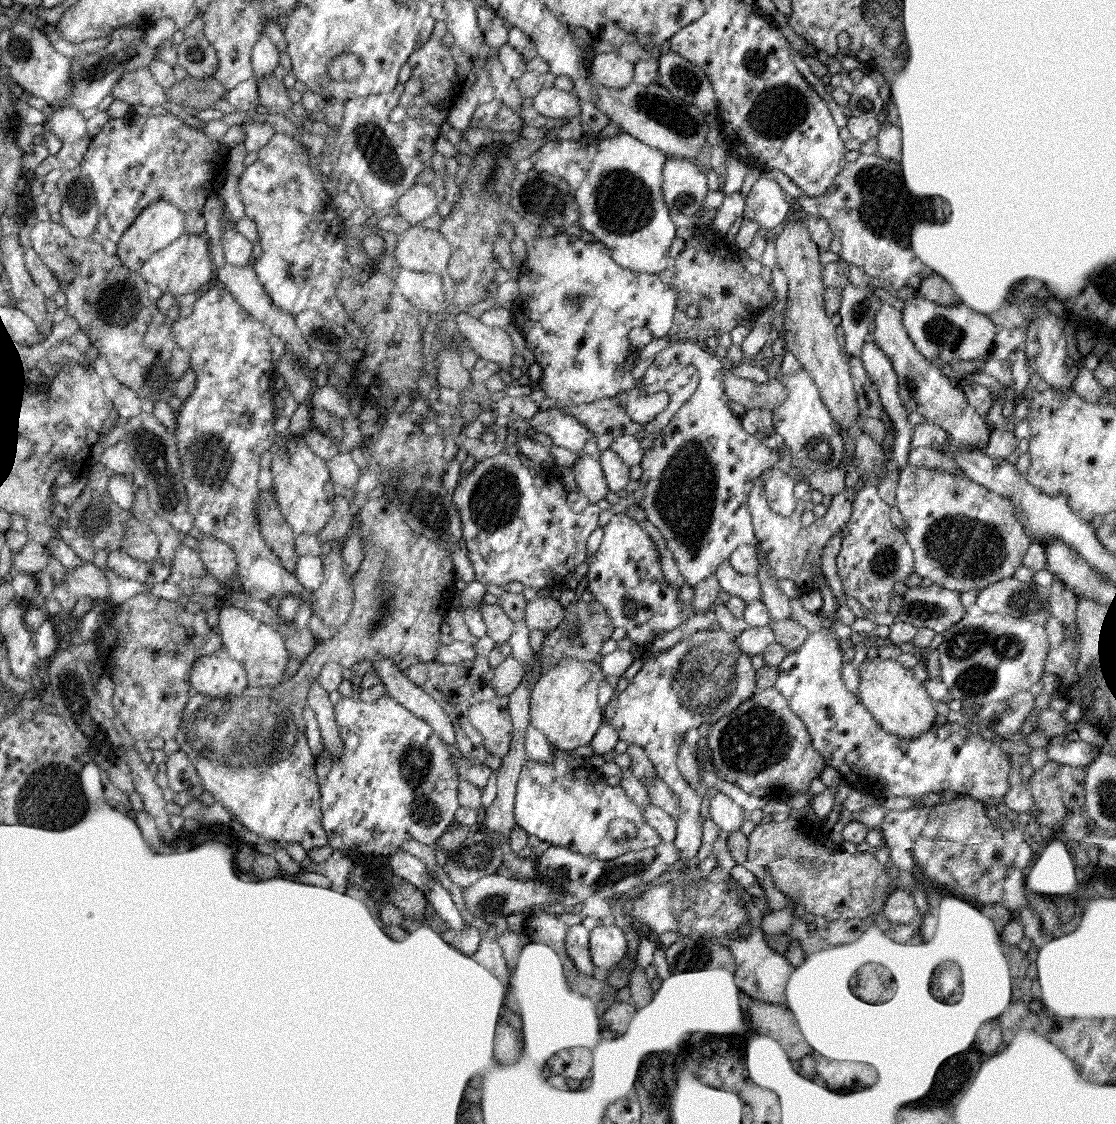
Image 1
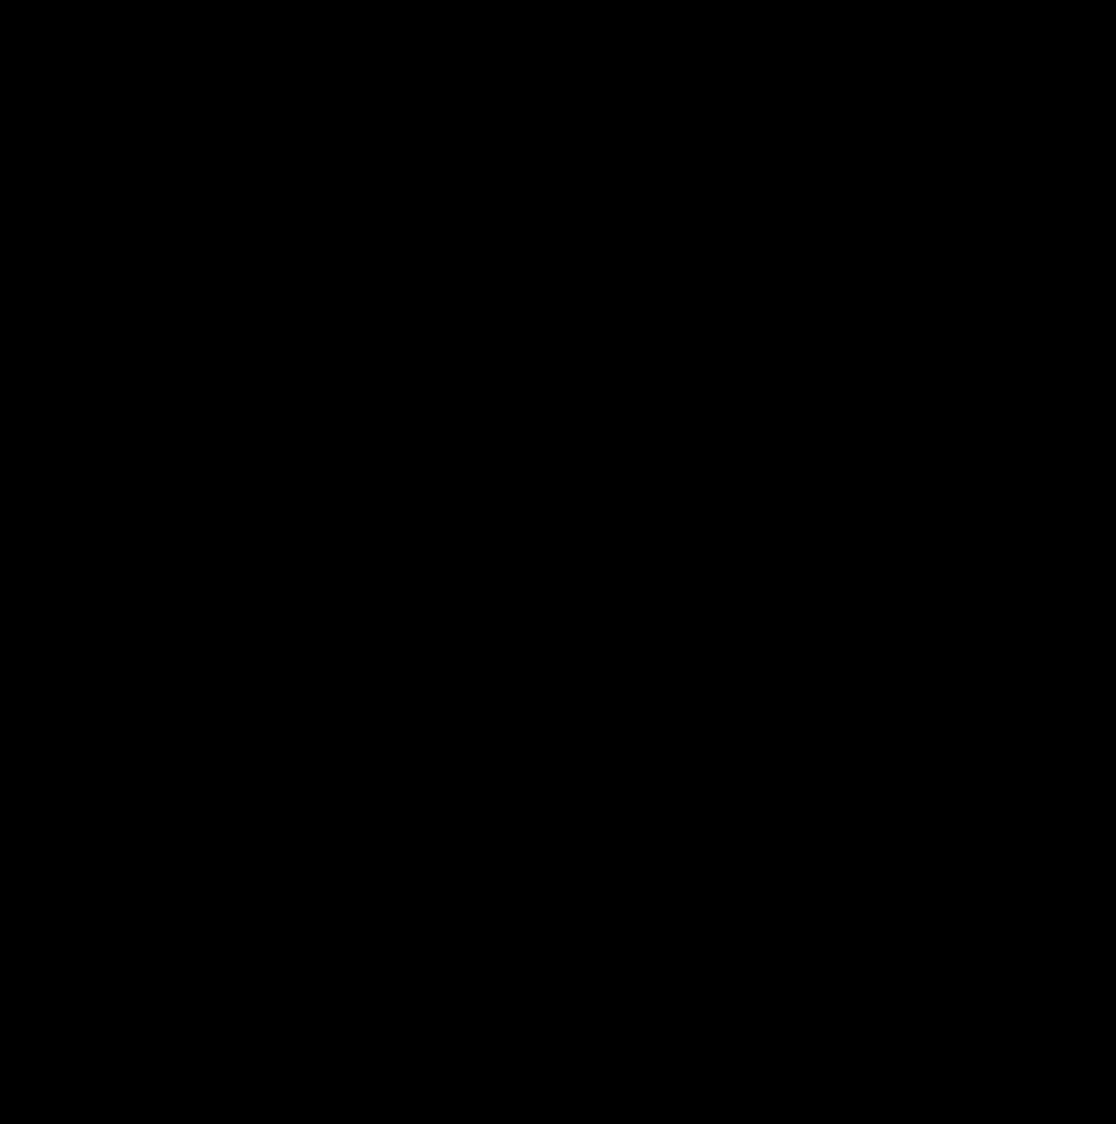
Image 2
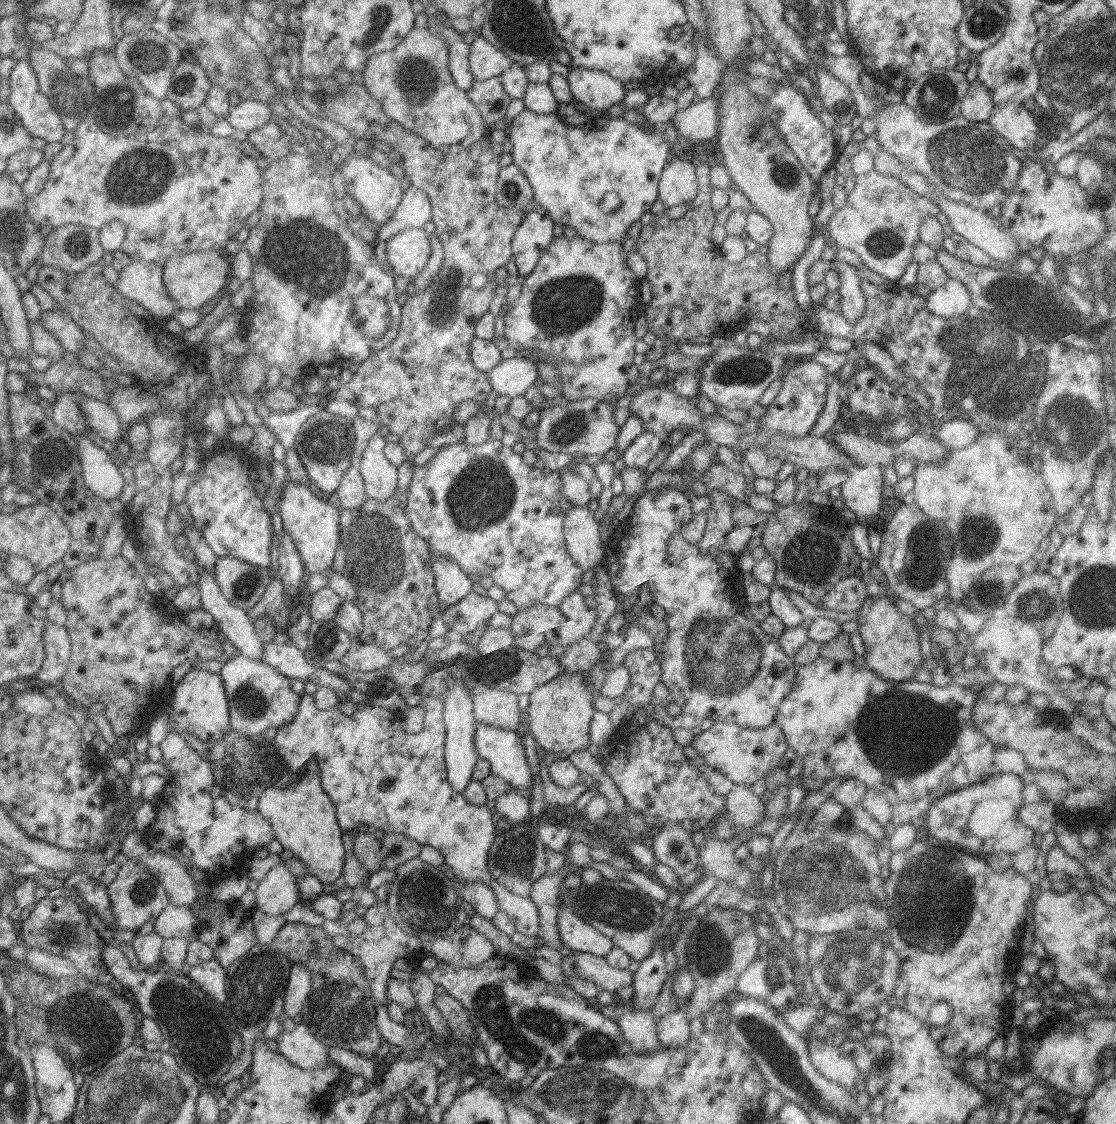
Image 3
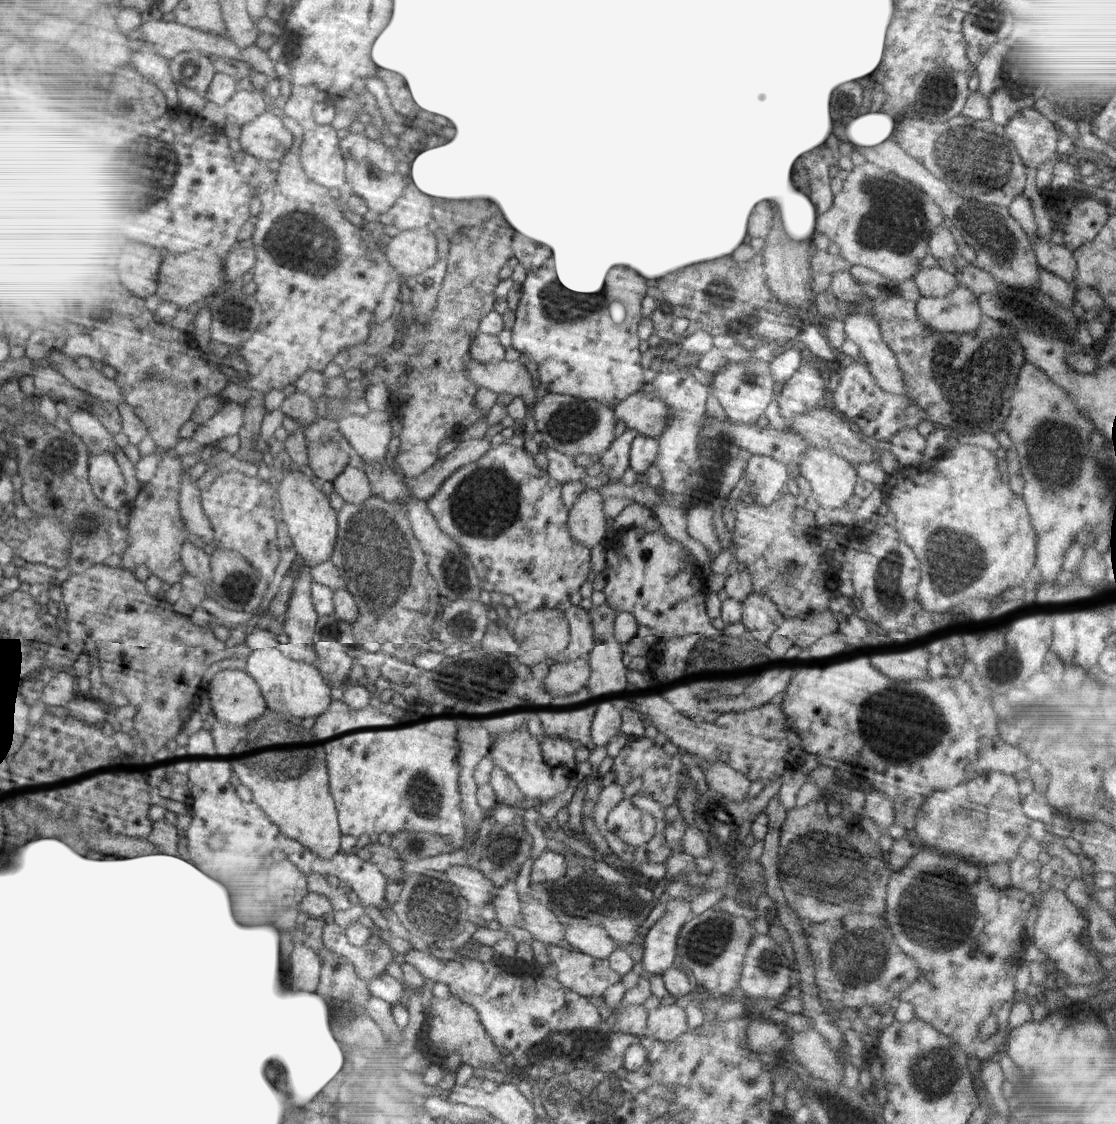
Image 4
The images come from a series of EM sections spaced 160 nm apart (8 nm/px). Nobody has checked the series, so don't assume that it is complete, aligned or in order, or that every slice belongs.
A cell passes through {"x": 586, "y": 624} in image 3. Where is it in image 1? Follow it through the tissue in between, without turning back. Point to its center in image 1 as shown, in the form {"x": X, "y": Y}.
{"x": 546, "y": 614}

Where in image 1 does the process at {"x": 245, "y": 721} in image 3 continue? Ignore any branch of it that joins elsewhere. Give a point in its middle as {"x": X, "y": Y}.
{"x": 265, "y": 652}

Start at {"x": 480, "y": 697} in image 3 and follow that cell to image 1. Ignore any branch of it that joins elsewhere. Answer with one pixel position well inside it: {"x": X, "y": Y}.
{"x": 492, "y": 719}

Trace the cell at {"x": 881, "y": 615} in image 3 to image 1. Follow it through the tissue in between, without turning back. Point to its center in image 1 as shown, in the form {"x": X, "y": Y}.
{"x": 897, "y": 699}

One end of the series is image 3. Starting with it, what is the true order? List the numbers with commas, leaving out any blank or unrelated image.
3, 4, 1

